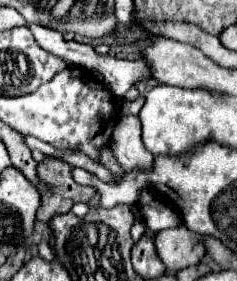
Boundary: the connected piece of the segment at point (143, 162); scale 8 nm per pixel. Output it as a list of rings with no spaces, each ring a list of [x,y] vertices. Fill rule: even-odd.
[[[119,116],[111,136],[111,150],[125,172],[135,168],[147,172],[153,168],[153,154],[147,152],[141,142],[141,124],[137,116]]]

